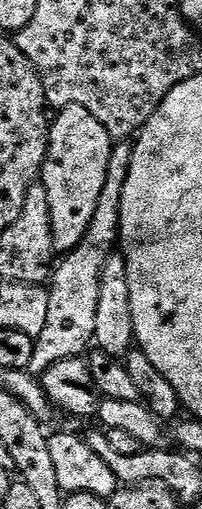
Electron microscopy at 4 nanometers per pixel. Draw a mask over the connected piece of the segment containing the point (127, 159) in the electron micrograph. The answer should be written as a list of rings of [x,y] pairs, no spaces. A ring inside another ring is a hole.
[[[119,141],[113,145],[110,164],[107,167],[106,184],[102,188],[102,195],[98,198],[98,210],[94,210],[90,230],[86,230],[86,238],[82,238],[78,247],[63,253],[62,259],[55,265],[48,288],[50,311],[46,313],[46,326],[42,334],[34,338],[36,342],[34,358],[30,358],[30,366],[27,369],[37,378],[43,376],[46,370],[50,370],[50,366],[66,362],[66,358],[83,357],[93,347],[96,339],[94,318],[98,315],[100,279],[108,257],[118,248],[122,190],[129,176],[132,150],[133,145],[127,141]]]

